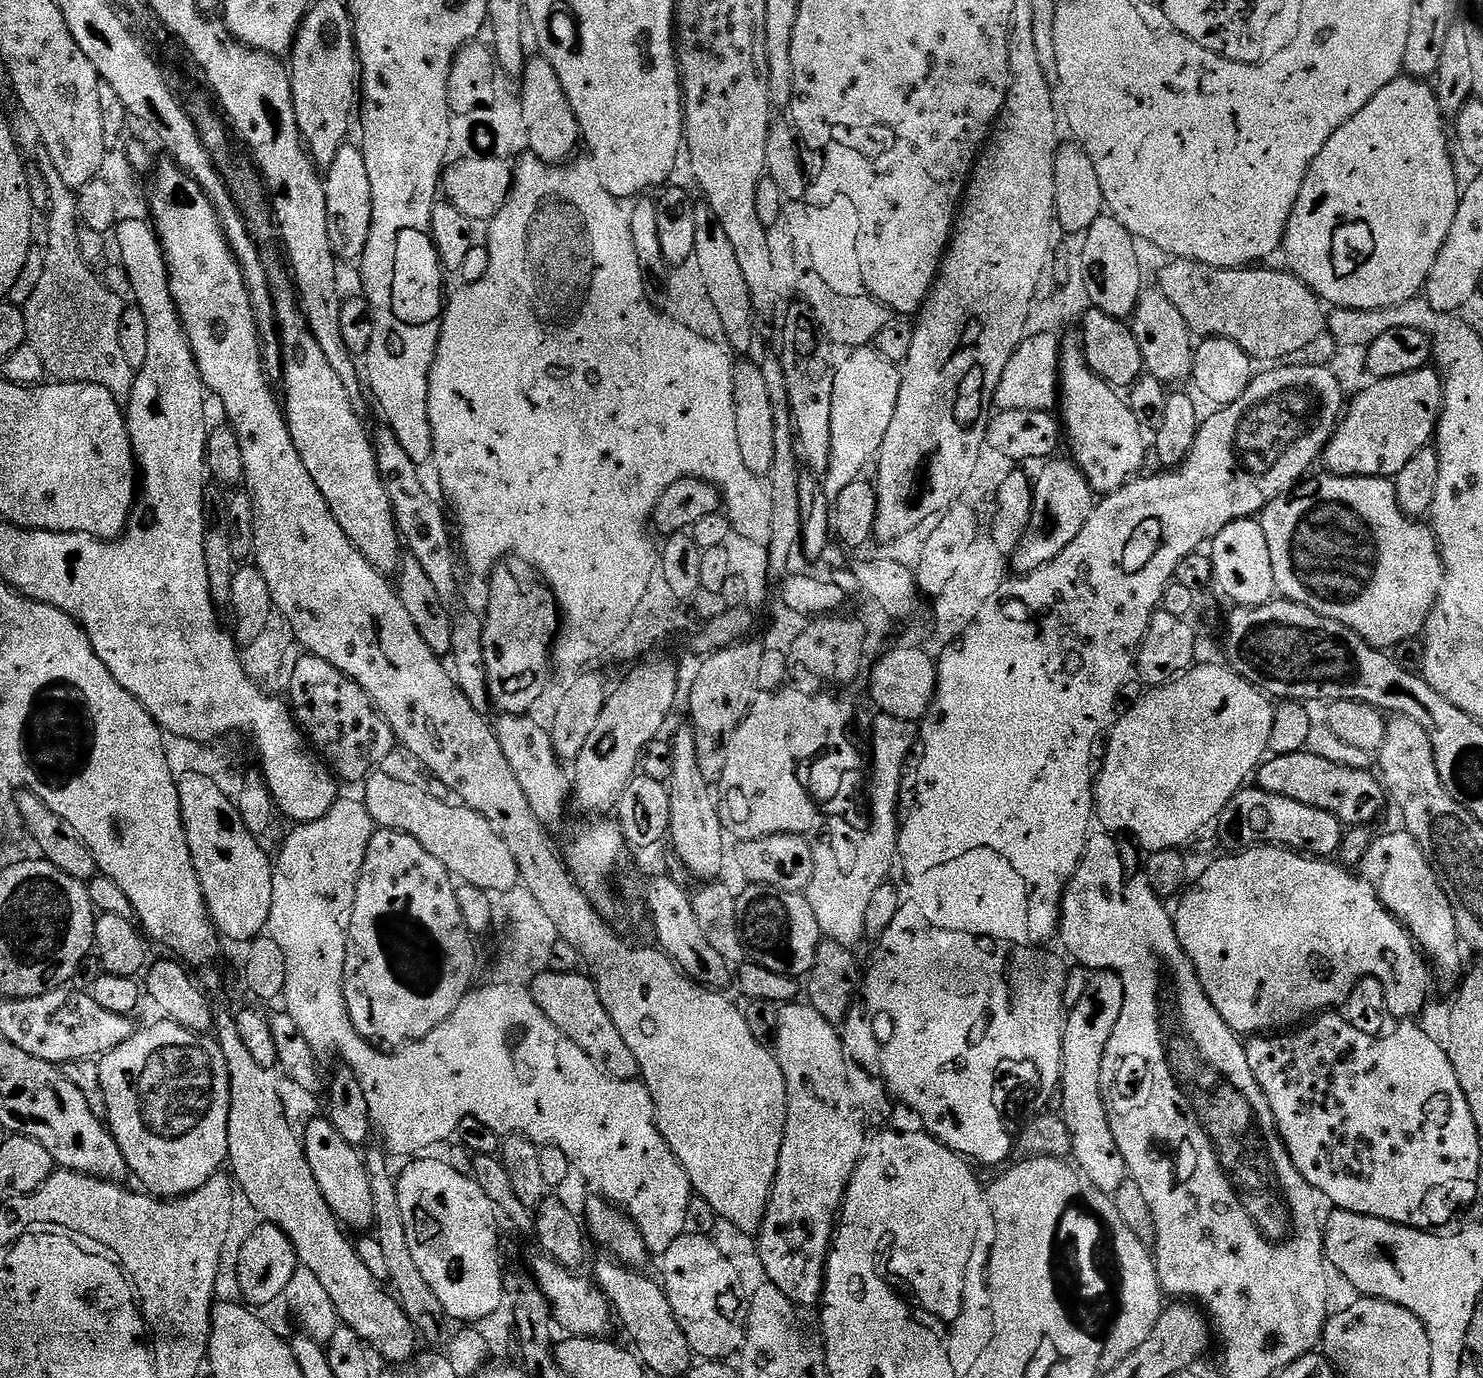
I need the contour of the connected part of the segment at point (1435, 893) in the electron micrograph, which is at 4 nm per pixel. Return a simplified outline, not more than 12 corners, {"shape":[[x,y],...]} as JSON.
{"shape":[[1377,835],[1359,875],[1439,975],[1460,972],[1452,903],[1416,838]]}

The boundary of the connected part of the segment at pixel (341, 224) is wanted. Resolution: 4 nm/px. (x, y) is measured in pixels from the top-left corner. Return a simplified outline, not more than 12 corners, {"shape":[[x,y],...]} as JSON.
{"shape":[[345,142],[323,177],[330,246],[359,261],[372,225],[366,158]]}

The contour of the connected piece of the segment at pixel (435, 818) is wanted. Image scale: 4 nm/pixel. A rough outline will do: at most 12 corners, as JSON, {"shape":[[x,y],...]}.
{"shape":[[384,770],[363,781],[381,829],[413,836],[457,881],[521,883],[495,826]]}

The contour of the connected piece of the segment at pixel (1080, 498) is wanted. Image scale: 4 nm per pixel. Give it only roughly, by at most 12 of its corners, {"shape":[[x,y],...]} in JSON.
{"shape":[[1071,459],[1032,485],[1030,522],[1010,553],[1017,577],[1082,534],[1094,493]]}

